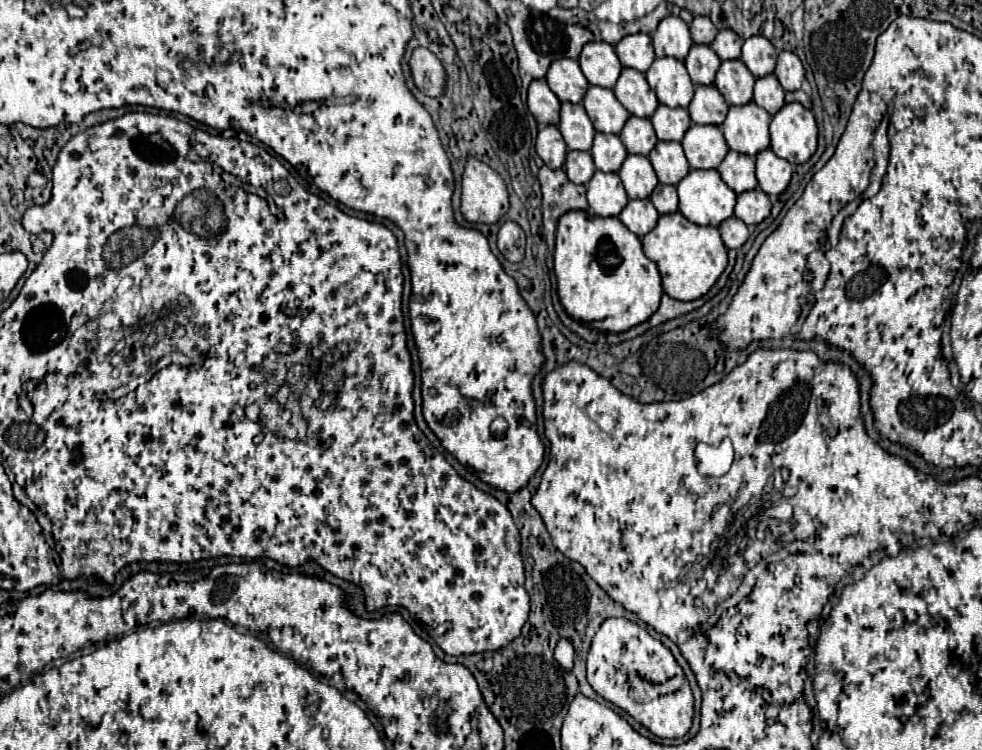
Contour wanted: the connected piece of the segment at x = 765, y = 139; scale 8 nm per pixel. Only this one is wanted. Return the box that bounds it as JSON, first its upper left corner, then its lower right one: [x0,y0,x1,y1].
[720,101,772,157]

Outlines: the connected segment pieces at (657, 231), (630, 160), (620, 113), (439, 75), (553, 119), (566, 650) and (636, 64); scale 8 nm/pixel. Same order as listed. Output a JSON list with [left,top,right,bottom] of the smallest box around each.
[[642,211,728,301],[618,155,658,199],[582,85,630,135],[410,47,446,97],[528,79,560,125],[554,639,574,669],[616,33,654,73]]

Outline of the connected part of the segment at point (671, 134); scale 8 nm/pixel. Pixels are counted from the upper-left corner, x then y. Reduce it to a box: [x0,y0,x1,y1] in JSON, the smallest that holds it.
[652,105,692,141]

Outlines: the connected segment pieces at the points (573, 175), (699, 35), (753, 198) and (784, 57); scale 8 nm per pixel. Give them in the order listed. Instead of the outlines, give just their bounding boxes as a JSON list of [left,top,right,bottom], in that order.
[[564,151,596,185],[690,17,718,45],[734,187,772,225],[774,51,804,91]]

